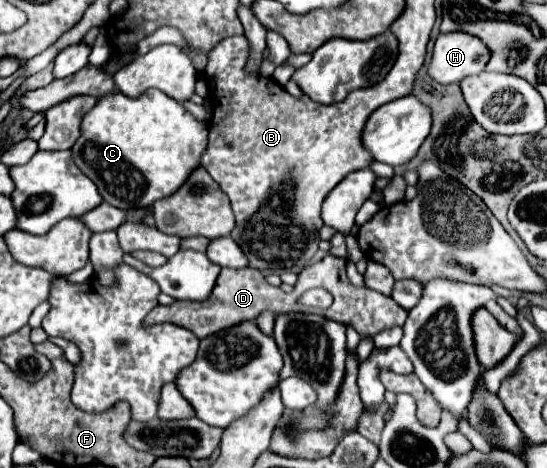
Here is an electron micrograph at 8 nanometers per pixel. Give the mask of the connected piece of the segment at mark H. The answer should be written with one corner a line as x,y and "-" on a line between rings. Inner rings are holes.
465,32
439,34
427,74
439,84
453,84
483,72
487,60
489,50
479,38

